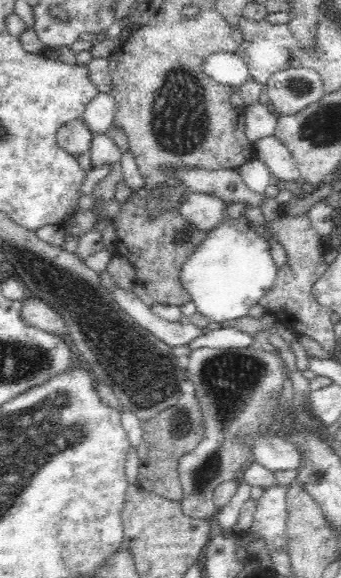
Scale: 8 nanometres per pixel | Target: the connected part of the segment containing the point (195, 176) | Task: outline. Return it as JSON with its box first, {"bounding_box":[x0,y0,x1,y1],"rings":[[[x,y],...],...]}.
{"bounding_box":[173,168,264,207],"rings":[[[181,168],[181,170],[173,170],[173,173],[181,181],[185,181],[188,193],[215,195],[224,202],[244,200],[247,204],[257,207],[260,207],[264,200],[263,194],[248,190],[238,168],[219,170]]]}

